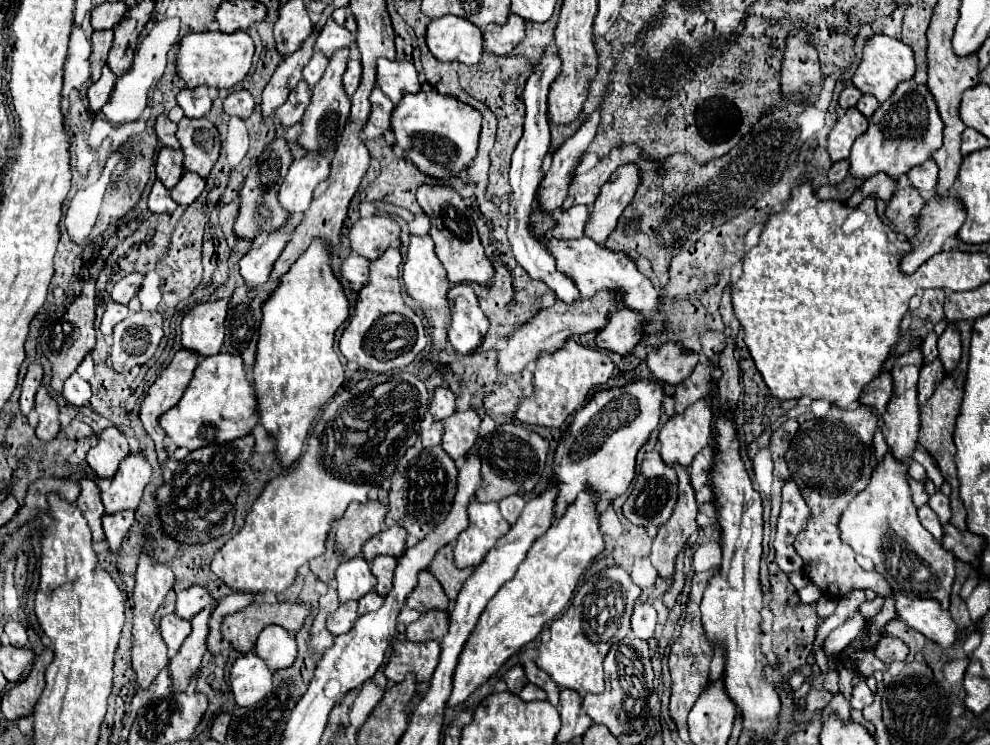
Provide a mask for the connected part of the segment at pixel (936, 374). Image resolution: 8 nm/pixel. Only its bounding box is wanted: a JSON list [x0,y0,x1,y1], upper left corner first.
[917,360,945,404]

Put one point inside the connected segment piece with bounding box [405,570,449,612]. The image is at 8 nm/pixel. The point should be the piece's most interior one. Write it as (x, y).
(428, 595)

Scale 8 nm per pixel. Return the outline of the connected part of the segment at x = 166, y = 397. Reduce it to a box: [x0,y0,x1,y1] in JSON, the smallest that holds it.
[139,350,199,466]

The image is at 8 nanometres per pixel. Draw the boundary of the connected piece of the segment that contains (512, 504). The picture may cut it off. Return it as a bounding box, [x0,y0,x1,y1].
[499,496,525,524]

